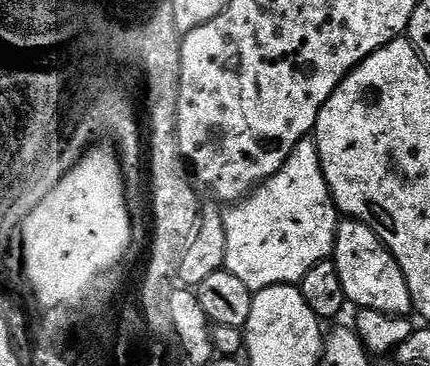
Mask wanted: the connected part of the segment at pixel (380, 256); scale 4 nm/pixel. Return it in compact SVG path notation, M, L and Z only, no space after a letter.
M340 220L333 260L337 275L341 275L341 287L345 287L345 295L352 306L355 304L359 309L372 309L392 315L407 315L412 312L409 283L405 283L405 275L397 259L365 223Z

